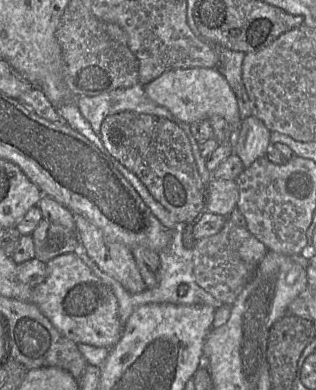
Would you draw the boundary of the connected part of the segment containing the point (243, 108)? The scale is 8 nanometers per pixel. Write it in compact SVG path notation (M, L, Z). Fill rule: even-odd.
M212 45L217 57L217 70L225 77L236 95L240 117L242 120L252 116L252 110L246 88L242 80L242 65L245 53Z

